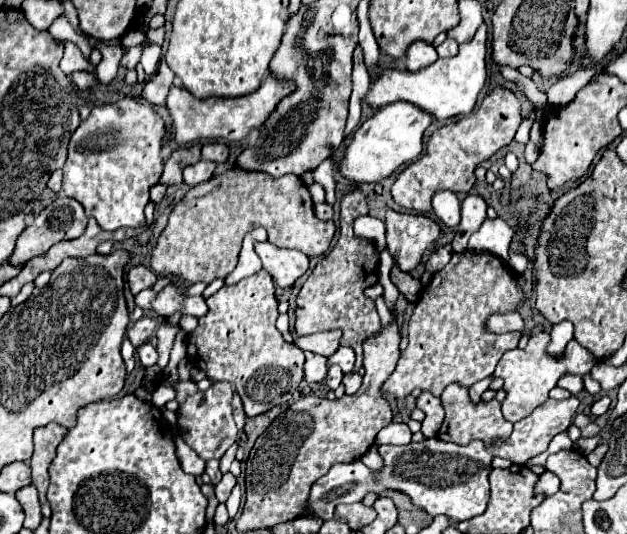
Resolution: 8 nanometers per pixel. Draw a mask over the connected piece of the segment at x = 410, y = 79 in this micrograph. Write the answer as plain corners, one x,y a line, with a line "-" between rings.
481,25
469,43
459,45
459,53
449,59
437,59
433,65
411,73
411,71
383,71
371,85
365,101
373,107
383,107
395,101
409,101
435,119
449,119
457,115
469,115
481,89
487,83
487,25

